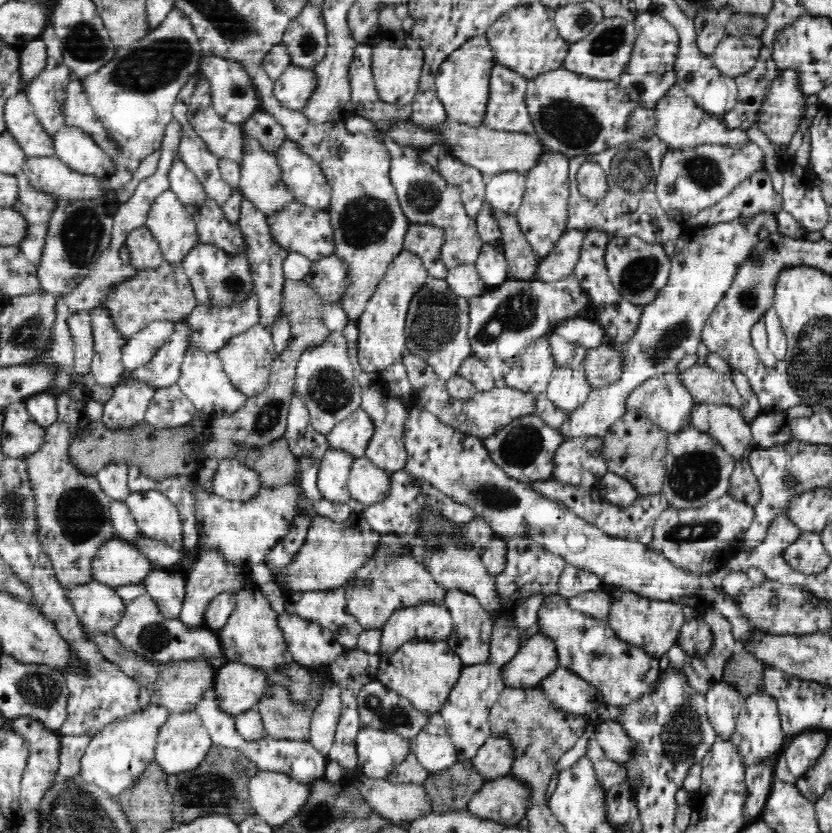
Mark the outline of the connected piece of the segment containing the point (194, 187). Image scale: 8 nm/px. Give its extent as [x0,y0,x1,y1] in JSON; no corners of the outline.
[168,156,208,210]

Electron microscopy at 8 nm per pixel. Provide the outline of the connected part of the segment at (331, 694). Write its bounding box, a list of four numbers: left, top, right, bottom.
[309,684,341,756]

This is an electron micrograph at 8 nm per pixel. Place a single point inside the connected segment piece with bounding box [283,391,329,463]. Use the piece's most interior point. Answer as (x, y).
(303, 440)

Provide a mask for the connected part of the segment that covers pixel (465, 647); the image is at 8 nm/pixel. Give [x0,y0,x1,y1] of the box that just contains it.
[445,589,494,666]

